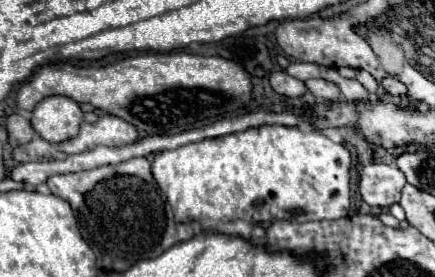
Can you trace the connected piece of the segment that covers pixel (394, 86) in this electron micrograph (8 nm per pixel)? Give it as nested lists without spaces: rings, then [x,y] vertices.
[[[385,77],[383,81],[381,81],[381,85],[385,87],[385,91],[387,93],[391,93],[391,95],[405,95],[407,93],[407,87],[397,79],[397,77]]]

